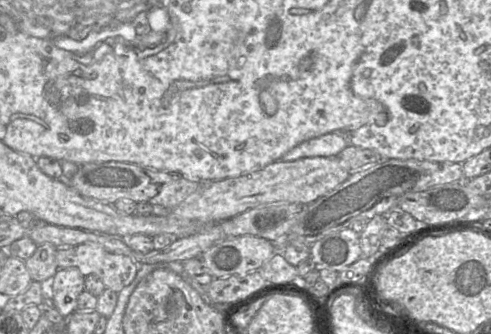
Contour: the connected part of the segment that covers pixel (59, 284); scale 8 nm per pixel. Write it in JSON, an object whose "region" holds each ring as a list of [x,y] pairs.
{"region":[[[59,268],[47,288],[58,311],[69,317],[77,310],[77,299],[85,290],[85,276],[77,268]]]}

